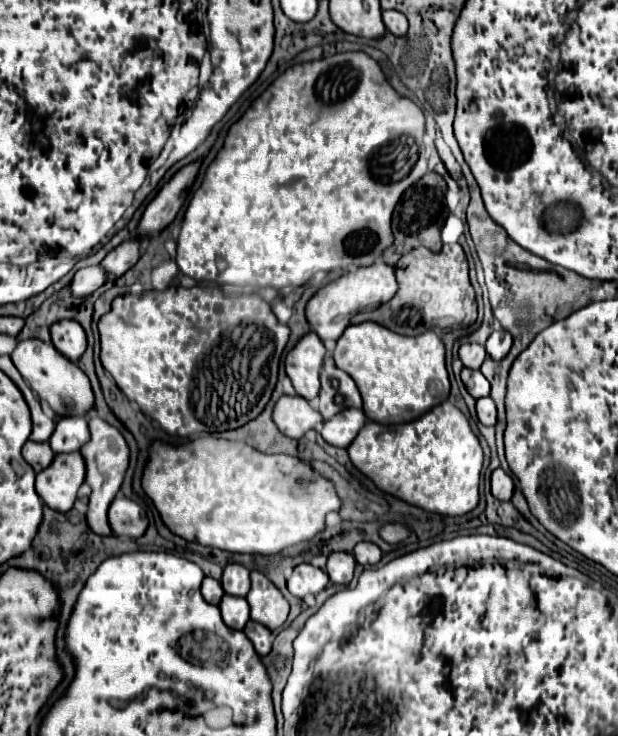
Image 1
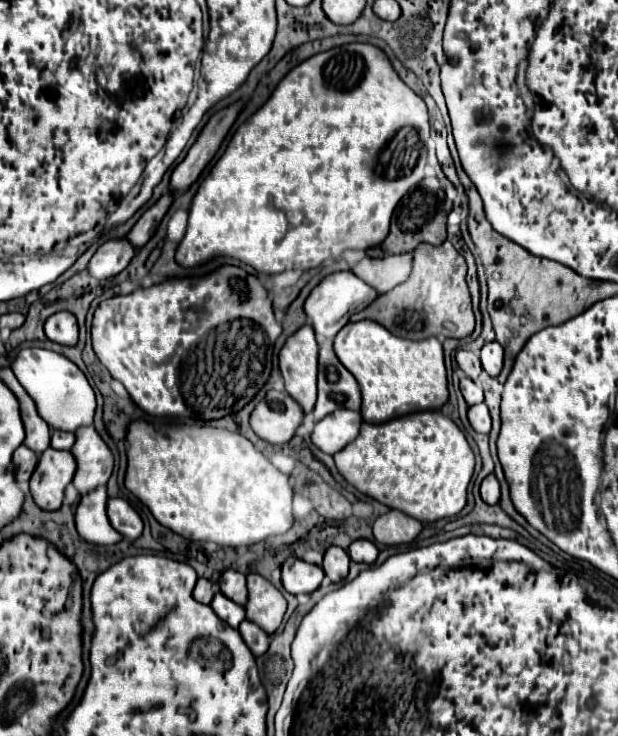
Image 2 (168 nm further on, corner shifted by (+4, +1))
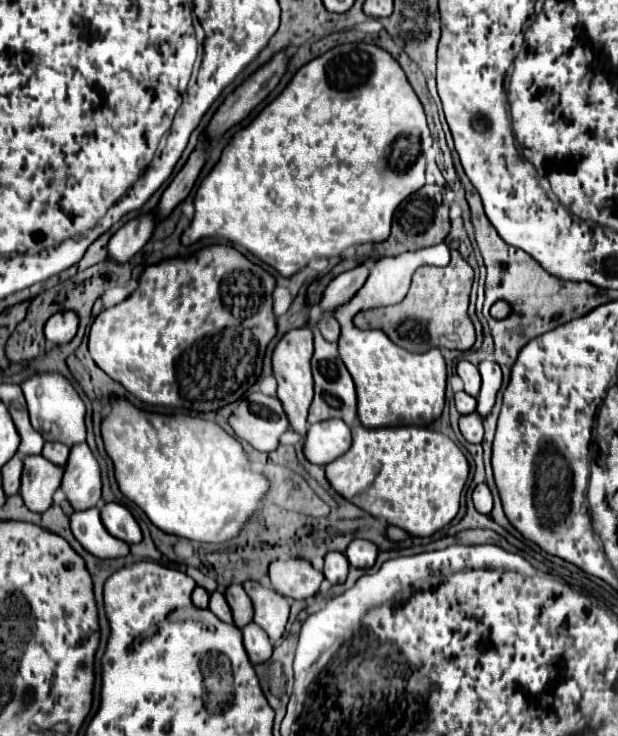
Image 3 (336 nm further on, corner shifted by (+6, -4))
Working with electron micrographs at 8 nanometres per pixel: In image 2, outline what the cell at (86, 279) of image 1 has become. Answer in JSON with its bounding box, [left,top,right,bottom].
[88,237,136,279]

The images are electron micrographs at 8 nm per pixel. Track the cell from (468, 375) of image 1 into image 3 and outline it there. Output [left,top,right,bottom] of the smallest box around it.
[454,392,476,414]

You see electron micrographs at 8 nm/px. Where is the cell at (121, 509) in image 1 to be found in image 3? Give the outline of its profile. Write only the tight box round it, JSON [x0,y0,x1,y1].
[100,502,142,544]

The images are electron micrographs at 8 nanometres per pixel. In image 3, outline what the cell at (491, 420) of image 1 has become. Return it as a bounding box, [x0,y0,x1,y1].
[460,412,484,444]

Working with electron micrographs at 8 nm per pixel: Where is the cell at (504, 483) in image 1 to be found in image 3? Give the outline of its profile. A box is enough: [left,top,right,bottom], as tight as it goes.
[472,484,492,514]

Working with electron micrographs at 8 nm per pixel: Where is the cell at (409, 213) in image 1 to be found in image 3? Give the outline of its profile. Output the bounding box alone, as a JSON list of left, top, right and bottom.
[390,184,450,256]

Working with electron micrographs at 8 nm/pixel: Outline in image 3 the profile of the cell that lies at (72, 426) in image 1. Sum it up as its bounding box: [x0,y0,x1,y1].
[42,442,70,466]

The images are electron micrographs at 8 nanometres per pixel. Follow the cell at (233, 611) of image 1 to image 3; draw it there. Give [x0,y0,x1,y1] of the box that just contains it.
[208,590,234,624]

